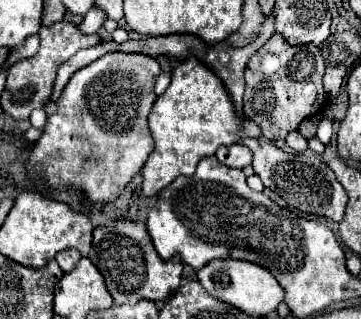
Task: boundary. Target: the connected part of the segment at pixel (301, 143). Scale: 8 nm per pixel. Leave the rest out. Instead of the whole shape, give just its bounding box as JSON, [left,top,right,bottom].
[285,131,307,153]

